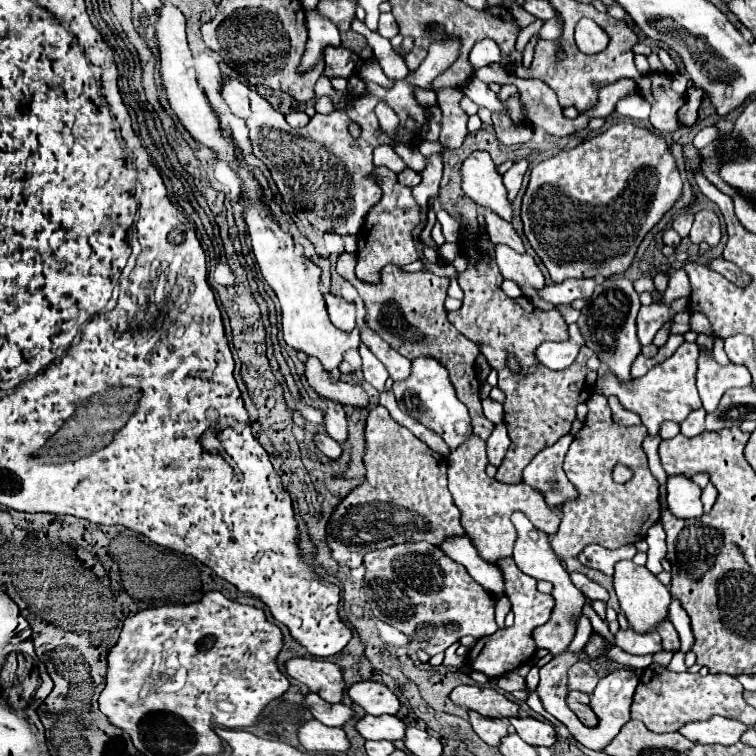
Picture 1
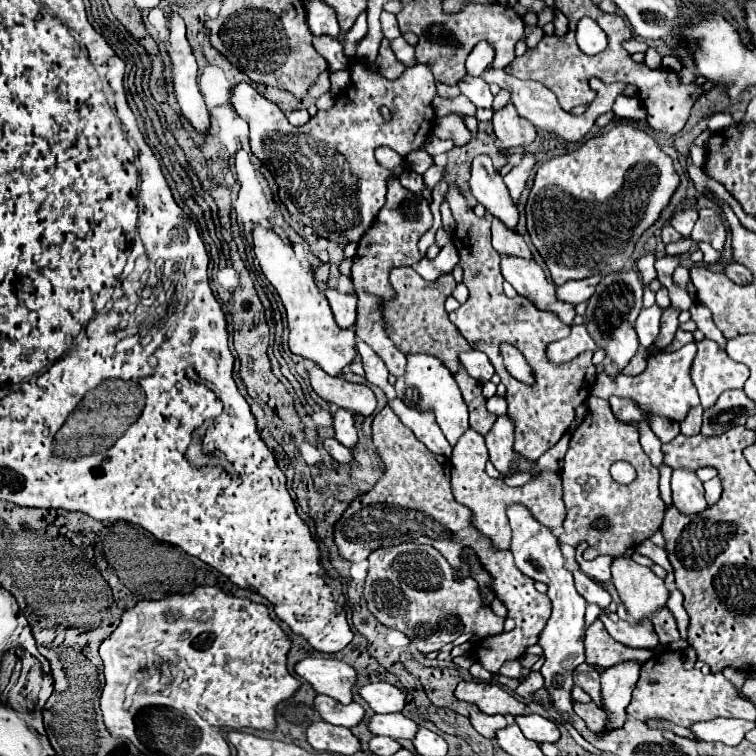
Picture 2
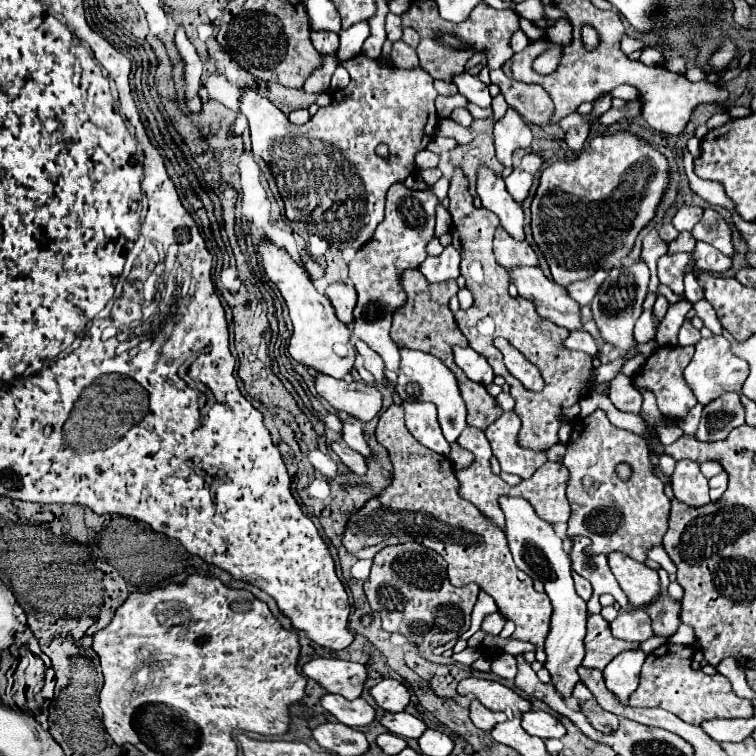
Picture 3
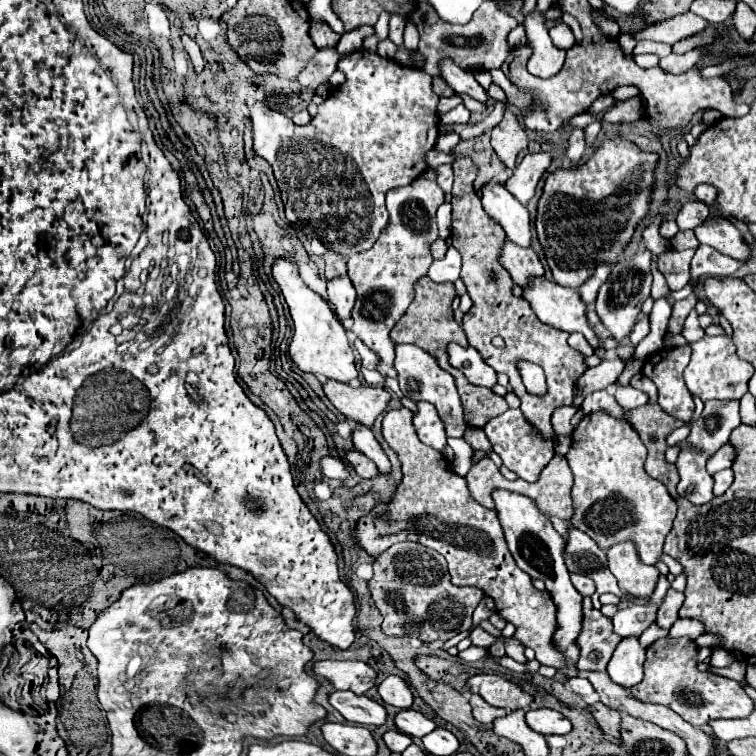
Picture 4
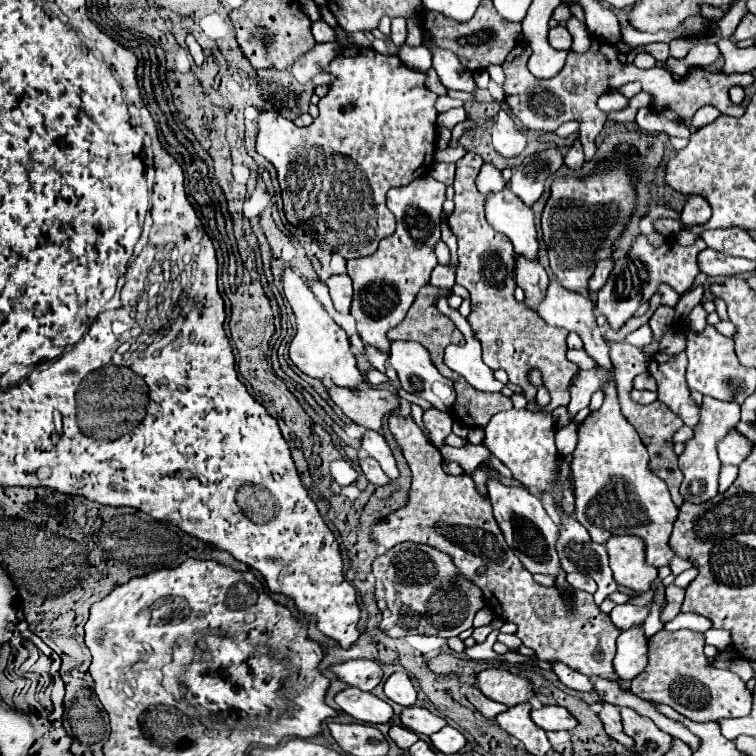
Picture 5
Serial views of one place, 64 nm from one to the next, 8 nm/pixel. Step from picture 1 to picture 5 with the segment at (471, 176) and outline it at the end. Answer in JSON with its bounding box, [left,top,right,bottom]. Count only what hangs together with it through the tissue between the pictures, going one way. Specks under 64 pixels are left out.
[486,188,538,260]

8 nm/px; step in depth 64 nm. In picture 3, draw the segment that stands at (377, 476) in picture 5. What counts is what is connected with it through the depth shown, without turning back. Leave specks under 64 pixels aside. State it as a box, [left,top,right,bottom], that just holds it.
[330,442,368,476]

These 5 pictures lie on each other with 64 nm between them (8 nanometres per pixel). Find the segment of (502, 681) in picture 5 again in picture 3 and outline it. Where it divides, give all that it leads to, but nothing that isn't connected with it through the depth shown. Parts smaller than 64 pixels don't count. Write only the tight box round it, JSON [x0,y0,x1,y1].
[458,678,532,714]

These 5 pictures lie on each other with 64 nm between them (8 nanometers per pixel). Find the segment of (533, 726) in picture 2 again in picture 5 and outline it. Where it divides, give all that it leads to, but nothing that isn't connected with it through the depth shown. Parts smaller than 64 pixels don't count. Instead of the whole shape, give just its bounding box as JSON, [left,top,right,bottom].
[532,706,578,730]

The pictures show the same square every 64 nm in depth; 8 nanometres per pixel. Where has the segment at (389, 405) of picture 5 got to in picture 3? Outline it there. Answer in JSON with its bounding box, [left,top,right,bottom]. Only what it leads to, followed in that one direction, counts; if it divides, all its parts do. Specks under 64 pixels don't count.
[316,374,382,422]

